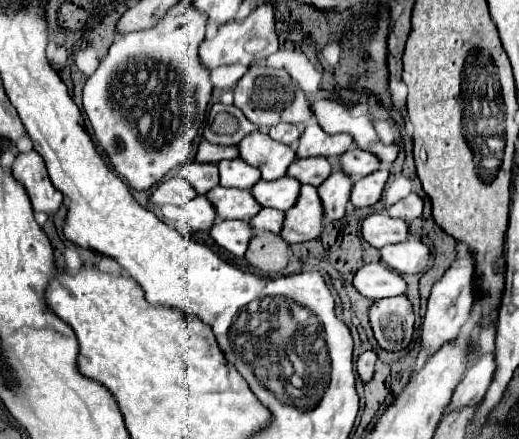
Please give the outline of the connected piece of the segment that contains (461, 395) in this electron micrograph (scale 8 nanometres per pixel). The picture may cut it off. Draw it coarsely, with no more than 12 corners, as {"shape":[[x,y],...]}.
{"shape":[[484,354],[454,388],[444,416],[474,406],[488,390],[494,354]]}

